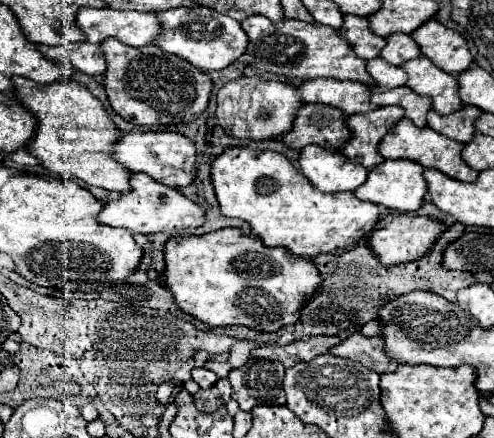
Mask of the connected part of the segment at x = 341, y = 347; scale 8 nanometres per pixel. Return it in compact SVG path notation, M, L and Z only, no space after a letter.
M362 332L350 334L346 340L338 342L336 346L330 348L330 354L342 356L348 360L356 360L364 364L366 368L384 374L384 372L394 372L398 368L398 362L390 362L384 354L384 342L380 336L364 336Z

